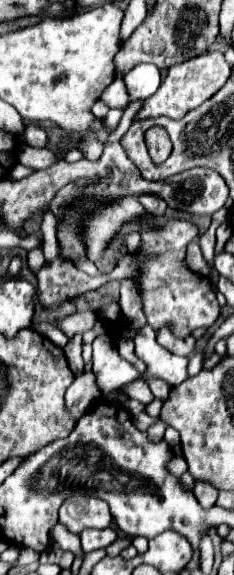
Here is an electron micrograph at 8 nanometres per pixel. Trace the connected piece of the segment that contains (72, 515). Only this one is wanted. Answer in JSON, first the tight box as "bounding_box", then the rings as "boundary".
{"bounding_box":[60,496,112,534],"boundary":[[[72,496],[60,508],[60,522],[74,534],[86,528],[106,528],[112,524],[110,508],[96,496]]]}

